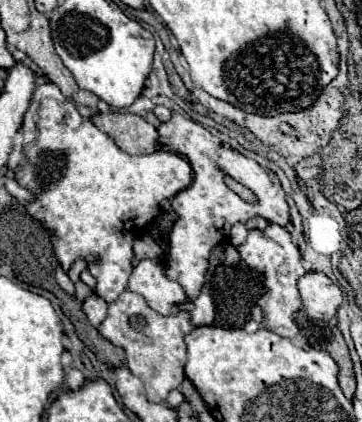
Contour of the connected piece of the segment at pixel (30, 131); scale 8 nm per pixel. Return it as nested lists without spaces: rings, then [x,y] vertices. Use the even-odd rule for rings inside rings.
[[[44,83],[44,85],[38,85],[38,87],[36,87],[36,93],[34,93],[34,97],[32,97],[32,103],[30,103],[30,107],[28,107],[28,111],[26,111],[26,115],[24,115],[22,131],[24,131],[24,155],[26,155],[28,159],[24,159],[20,171],[16,171],[16,181],[18,181],[22,187],[32,189],[34,195],[38,197],[34,203],[28,203],[28,205],[26,205],[28,213],[30,213],[34,219],[38,219],[40,223],[44,223],[44,225],[48,225],[48,227],[54,229],[52,243],[54,243],[54,247],[56,247],[56,257],[58,257],[58,261],[62,263],[64,271],[68,271],[70,265],[72,265],[78,257],[84,257],[84,259],[88,261],[88,271],[98,279],[94,291],[96,291],[100,297],[104,297],[108,303],[116,301],[116,297],[126,289],[128,277],[130,277],[130,273],[132,273],[132,265],[130,265],[130,261],[132,261],[132,257],[134,257],[134,253],[132,253],[132,241],[134,241],[134,237],[136,237],[136,235],[132,235],[132,233],[138,229],[136,225],[146,225],[154,215],[160,213],[160,201],[162,201],[162,199],[170,199],[170,197],[174,197],[178,191],[182,191],[182,189],[186,189],[186,187],[190,185],[190,181],[192,181],[190,163],[188,163],[184,157],[180,157],[180,155],[176,155],[176,153],[170,153],[170,151],[166,151],[166,149],[156,151],[156,153],[148,153],[148,155],[128,155],[128,153],[124,153],[122,149],[118,149],[118,145],[116,145],[106,133],[102,133],[96,125],[92,125],[88,119],[84,119],[84,117],[78,113],[78,109],[60,93],[60,89],[58,89],[54,83]],[[96,255],[100,257],[100,261],[94,261]]]

